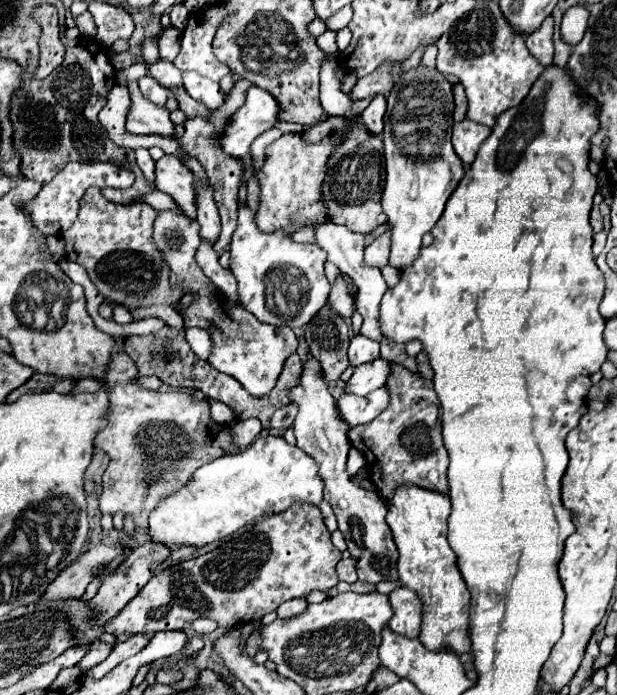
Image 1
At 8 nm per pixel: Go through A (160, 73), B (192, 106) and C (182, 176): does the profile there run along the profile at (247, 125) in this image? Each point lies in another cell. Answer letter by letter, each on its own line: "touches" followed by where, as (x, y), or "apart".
A: apart
B: apart
C: apart

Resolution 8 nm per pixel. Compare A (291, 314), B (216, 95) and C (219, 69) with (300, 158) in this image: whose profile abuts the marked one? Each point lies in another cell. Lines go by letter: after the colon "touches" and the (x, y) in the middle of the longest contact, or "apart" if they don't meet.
A: touches (271, 231)
B: apart
C: apart

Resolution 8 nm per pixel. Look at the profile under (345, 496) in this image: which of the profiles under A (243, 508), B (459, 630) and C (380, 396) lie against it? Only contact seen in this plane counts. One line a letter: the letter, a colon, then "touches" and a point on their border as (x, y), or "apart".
A: touches (317, 466)
B: touches (393, 542)
C: touches (342, 415)

